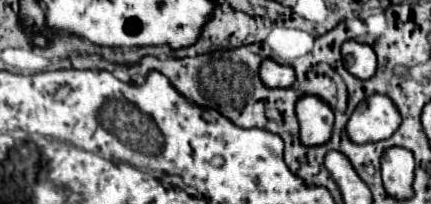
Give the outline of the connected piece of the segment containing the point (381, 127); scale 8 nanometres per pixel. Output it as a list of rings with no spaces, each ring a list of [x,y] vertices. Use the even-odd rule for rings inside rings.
[[[374,93],[356,107],[346,131],[354,143],[376,143],[388,139],[398,129],[400,121],[400,111],[392,99],[382,93]]]

